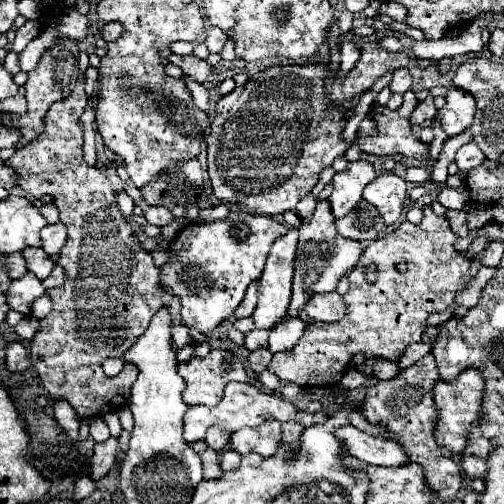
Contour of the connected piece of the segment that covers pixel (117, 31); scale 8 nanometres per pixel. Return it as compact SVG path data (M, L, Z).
M115 21L105 23L103 29L101 29L101 37L103 37L107 43L119 39L119 35L123 35L123 25L121 25L121 23L115 23Z

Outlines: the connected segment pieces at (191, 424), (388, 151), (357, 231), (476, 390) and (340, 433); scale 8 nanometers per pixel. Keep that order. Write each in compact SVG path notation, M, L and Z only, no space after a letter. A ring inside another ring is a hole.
M229 383L225 387L225 393L223 393L223 399L215 405L215 407L207 407L207 405L193 405L189 407L189 411L185 413L183 417L183 439L187 443L193 443L193 441L201 441L205 439L205 433L209 427L219 427L219 429L227 429L227 431L239 431L241 427L257 427L269 419L277 419L277 421L291 421L291 419L299 419L299 423L303 423L303 427L309 427L313 423L323 423L327 417L317 413L317 415L311 415L311 413L305 413L305 411L299 411L291 401L285 401L281 399L281 395L277 393L267 393L267 391L261 391L253 385L247 385L247 383Z
M409 90L403 95L403 103L397 111L389 111L387 107L373 109L371 115L377 123L377 137L365 137L359 141L361 151L373 153L378 156L405 155L411 159L427 159L429 145L415 139L409 127L409 115L418 105L413 91Z
M361 201L357 207L351 209L349 215L339 217L335 223L337 223L337 231L343 237L351 237L359 241L371 241L385 233L383 217L367 201Z
M477 369L463 371L451 383L437 381L437 385L433 389L433 397L435 397L435 403L439 407L439 421L435 427L435 439L437 439L439 447L447 447L453 455L463 455L463 451L467 447L467 435L469 435L471 427L481 417L483 389L485 389L485 381Z
M345 425L335 431L335 435L347 445L353 457L371 463L371 465L383 465L383 467L401 467L407 465L409 459L405 455L405 449L399 447L395 441L383 441L375 439L353 425Z

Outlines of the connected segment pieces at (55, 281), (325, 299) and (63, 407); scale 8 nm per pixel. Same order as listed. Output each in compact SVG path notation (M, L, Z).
M57 265L57 267L51 271L51 275L43 281L43 287L45 287L45 289L51 289L51 287L61 287L63 279L65 279L65 273L63 273L63 269Z
M331 291L327 295L313 295L307 301L305 313L309 315L309 319L331 323L331 321L339 321L343 317L345 305L343 305L341 295L335 293L335 291Z
M55 399L55 401L51 401L51 405L53 405L53 411L55 411L57 423L69 433L69 437L79 437L81 419L77 417L75 409L67 403L67 399Z

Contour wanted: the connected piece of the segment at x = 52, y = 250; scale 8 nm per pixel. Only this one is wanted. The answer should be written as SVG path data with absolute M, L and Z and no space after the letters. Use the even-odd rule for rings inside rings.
M57 221L57 223L51 223L51 225L45 225L43 231L41 231L41 239L43 239L43 249L49 253L49 255L59 255L65 239L67 239L67 227L65 223Z

